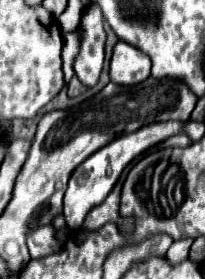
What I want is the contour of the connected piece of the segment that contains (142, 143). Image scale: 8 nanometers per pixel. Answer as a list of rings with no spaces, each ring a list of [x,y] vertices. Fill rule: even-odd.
[[[158,122],[158,124],[152,124],[152,126],[142,126],[140,130],[132,132],[132,134],[124,134],[116,140],[112,140],[108,146],[100,148],[94,156],[90,156],[88,160],[84,160],[74,172],[72,172],[72,178],[68,182],[68,190],[64,194],[64,218],[66,218],[66,226],[70,230],[80,230],[82,228],[82,222],[86,218],[86,214],[98,206],[108,194],[110,190],[114,188],[116,180],[120,178],[122,170],[136,158],[140,156],[142,152],[146,152],[148,148],[154,148],[156,144],[164,142],[166,138],[170,138],[174,134],[174,124],[172,122]]]

